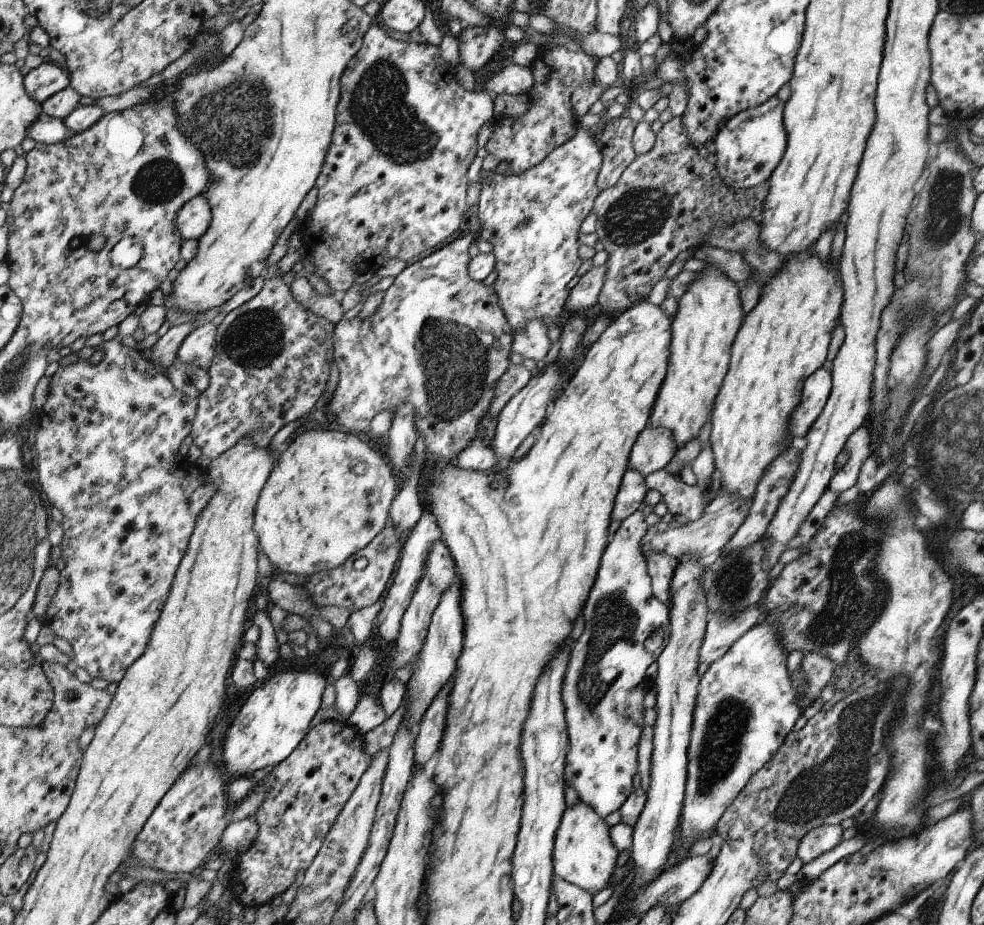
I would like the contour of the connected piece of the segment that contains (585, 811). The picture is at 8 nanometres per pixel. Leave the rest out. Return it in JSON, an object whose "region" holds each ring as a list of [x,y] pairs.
{"region":[[[585,802],[568,807],[557,828],[556,842],[553,844],[554,874],[569,883],[597,894],[609,884],[615,873],[618,848],[613,844],[606,821]]]}

